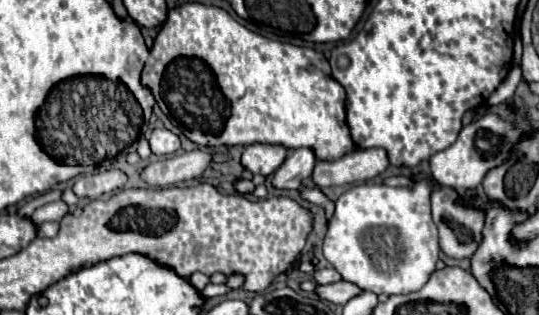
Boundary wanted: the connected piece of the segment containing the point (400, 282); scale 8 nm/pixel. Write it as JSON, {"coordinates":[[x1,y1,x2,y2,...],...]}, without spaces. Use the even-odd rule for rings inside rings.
{"coordinates":[[430,177,414,181,414,187,388,187,388,185,354,185,336,201,336,211,328,221,324,237,324,257,342,275,344,281,360,285,364,291,376,295,408,295,424,287,436,269,440,255,438,229,430,215,430,193,434,181]]}

